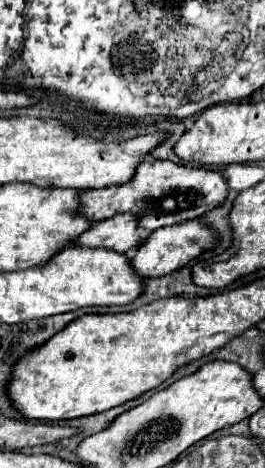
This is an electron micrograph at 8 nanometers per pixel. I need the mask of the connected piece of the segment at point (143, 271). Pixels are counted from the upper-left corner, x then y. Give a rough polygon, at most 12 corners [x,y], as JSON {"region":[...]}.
{"region":[[198,219],[160,227],[138,247],[142,277],[178,271],[214,249],[214,231]]}

